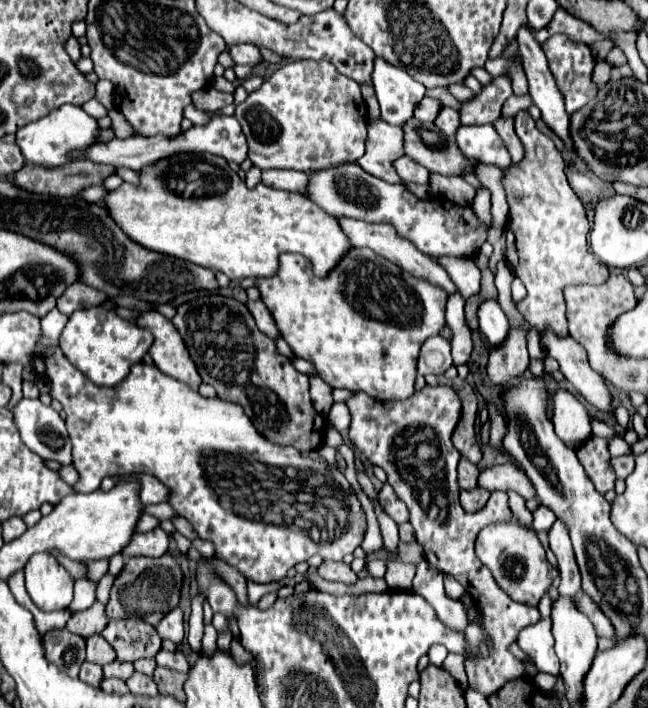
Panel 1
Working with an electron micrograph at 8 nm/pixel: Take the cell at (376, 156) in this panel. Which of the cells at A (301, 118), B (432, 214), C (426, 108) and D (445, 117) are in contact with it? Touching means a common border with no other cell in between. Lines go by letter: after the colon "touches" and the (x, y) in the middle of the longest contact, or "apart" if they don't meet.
A: touches (365, 141)
B: touches (376, 175)
C: apart
D: apart

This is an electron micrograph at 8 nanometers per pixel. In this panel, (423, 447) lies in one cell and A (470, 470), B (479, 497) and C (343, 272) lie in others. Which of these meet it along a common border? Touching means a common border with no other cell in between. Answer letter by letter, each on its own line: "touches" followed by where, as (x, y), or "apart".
A: touches (457, 473)
B: touches (465, 508)
C: touches (381, 401)

